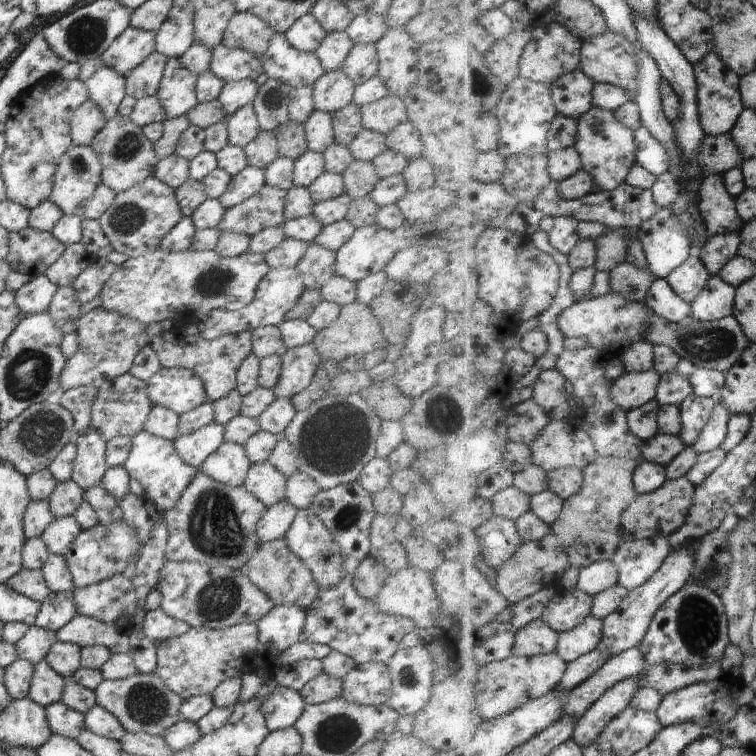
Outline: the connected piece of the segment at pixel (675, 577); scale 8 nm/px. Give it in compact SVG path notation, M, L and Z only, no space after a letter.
M701 541L693 544L693 548L689 551L688 548L671 552L666 564L654 575L652 580L649 580L645 585L632 589L628 593L628 598L624 600L624 604L620 606L614 614L605 618L606 628L604 632L604 640L600 644L598 650L610 654L610 658L617 654L622 654L627 650L638 648L647 637L650 625L654 622L658 610L662 608L672 596L678 594L690 582L694 566L696 566L695 552Z

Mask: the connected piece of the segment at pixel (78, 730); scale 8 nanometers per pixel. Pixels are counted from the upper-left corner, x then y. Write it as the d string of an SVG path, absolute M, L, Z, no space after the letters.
M61 700L46 706L48 726L53 734L75 739L84 732L84 715L68 708Z

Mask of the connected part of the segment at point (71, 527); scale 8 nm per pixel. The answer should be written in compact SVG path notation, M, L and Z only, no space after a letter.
M73 516L58 517L44 530L41 539L44 540L50 553L63 556L80 531L81 528Z

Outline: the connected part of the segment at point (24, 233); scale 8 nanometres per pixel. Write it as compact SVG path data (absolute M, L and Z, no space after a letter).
M26 227L20 231L10 232L8 240L8 256L5 261L10 265L11 270L26 274L29 272L32 276L42 275L51 264L54 264L62 254L64 246L52 236L51 232L40 232L33 228Z

